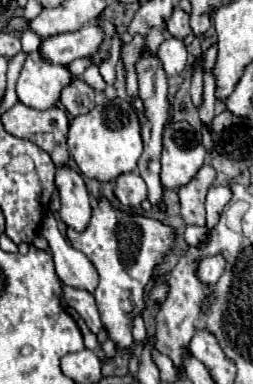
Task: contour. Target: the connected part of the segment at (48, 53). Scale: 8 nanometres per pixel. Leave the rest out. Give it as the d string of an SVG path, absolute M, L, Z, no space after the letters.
M90 22L76 32L66 32L46 38L40 46L40 52L54 64L70 64L76 58L96 52L102 40L104 40L102 28Z

